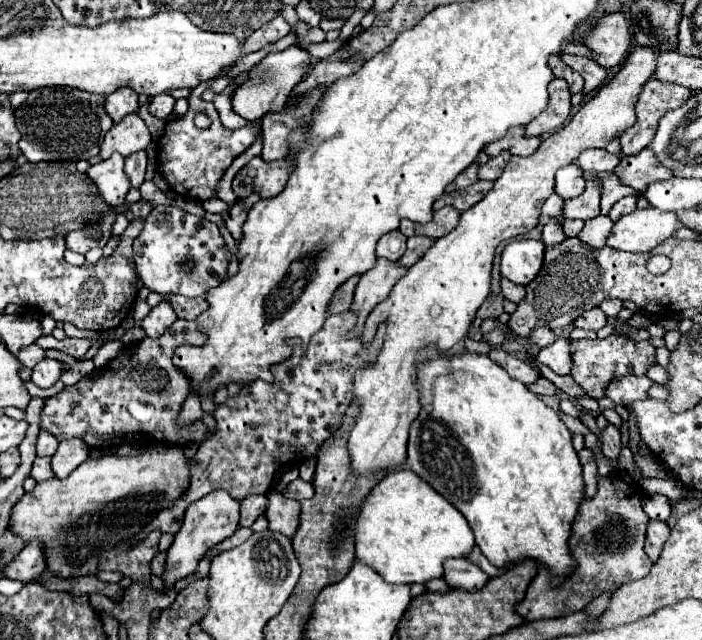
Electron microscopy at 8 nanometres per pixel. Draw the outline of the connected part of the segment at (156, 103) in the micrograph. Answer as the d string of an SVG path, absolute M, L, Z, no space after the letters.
M160 94L160 96L154 96L152 100L150 100L150 112L154 114L154 116L158 116L158 118L168 118L170 114L172 114L172 108L174 108L174 98L170 96L170 94Z

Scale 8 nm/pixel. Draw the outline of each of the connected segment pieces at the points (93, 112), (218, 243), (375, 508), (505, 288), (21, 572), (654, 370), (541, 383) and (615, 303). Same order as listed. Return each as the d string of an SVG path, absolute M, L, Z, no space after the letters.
M50 86L32 90L22 106L16 108L16 126L22 134L20 150L28 162L56 160L90 160L100 152L106 132L112 128L112 118L104 110L102 94L88 94L74 88Z
M156 206L144 220L144 228L134 240L134 264L136 272L142 278L144 286L152 292L158 292L162 296L170 294L182 294L182 296L206 296L206 292L214 286L218 286L228 270L228 260L224 256L224 240L220 236L220 230L214 222L188 214L180 210L178 206Z
M398 470L384 476L364 500L356 520L356 558L368 566L372 566L384 580L390 584L414 584L428 582L444 576L444 560L448 558L464 558L474 548L474 534L464 520L462 512L444 500L438 492L434 492L420 476L412 470Z
M502 278L502 280L500 280L500 286L502 286L502 294L504 294L504 298L508 298L508 300L512 300L512 302L520 302L520 300L526 296L524 286L512 284L508 278Z
M28 542L22 552L4 568L4 576L10 580L20 580L24 584L32 582L34 576L40 576L46 570L44 564L44 544Z
M652 366L650 370L648 370L648 374L646 374L652 382L658 382L658 384L666 384L668 380L670 380L670 376L668 376L668 370L666 368L662 368L662 366Z
M540 378L538 382L534 382L532 386L530 386L530 390L534 392L534 394L546 394L546 396L552 396L552 394L556 394L556 386L550 382L550 380L546 380L546 378Z
M604 300L604 302L600 304L600 310L602 310L606 316L610 316L610 318L614 318L622 308L624 308L624 306L622 306L622 300Z

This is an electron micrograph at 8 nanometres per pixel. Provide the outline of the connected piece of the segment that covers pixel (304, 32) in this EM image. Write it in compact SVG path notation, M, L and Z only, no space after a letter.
M298 20L294 26L290 26L290 34L296 36L298 46L304 48L304 50L306 50L310 44L320 44L320 42L324 42L324 38L326 38L326 34L324 34L320 28L314 28L314 26L306 24L304 20Z

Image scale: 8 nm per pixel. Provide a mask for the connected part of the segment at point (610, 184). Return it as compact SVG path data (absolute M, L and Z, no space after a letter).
M604 172L604 174L600 174L600 178L602 178L603 181L602 214L608 214L610 208L612 208L624 194L630 194L630 196L636 194L634 188L626 188L624 184L620 184L618 176L612 174L612 172Z

